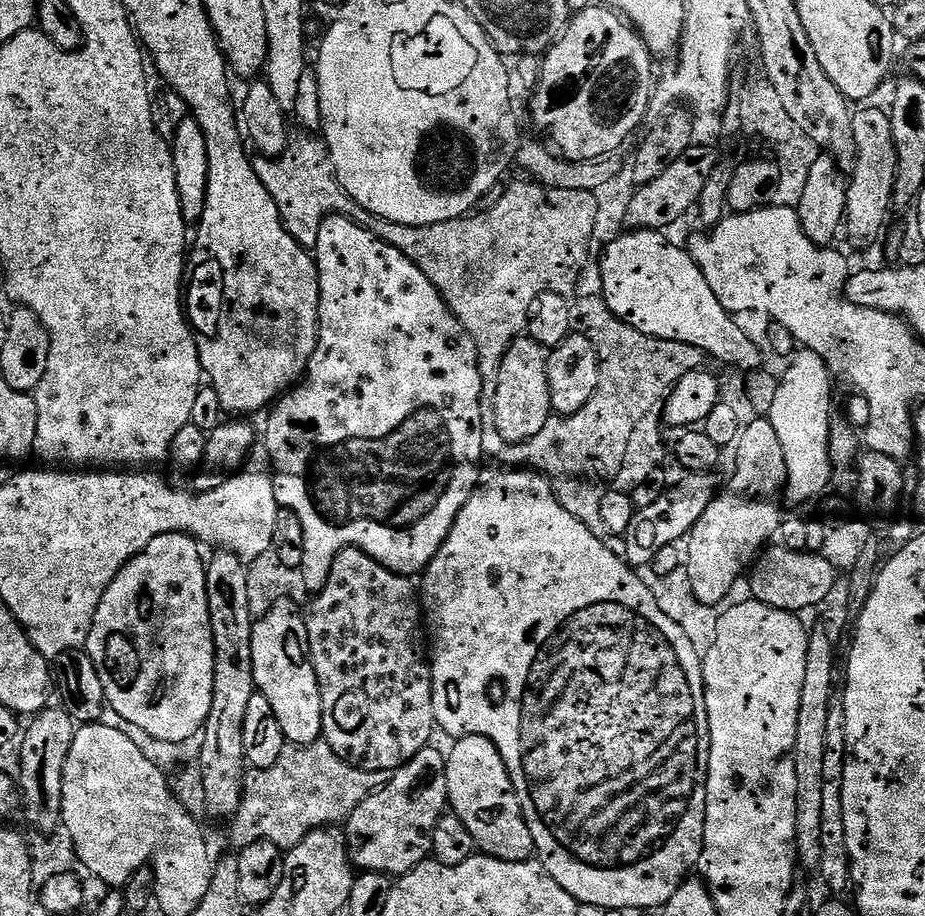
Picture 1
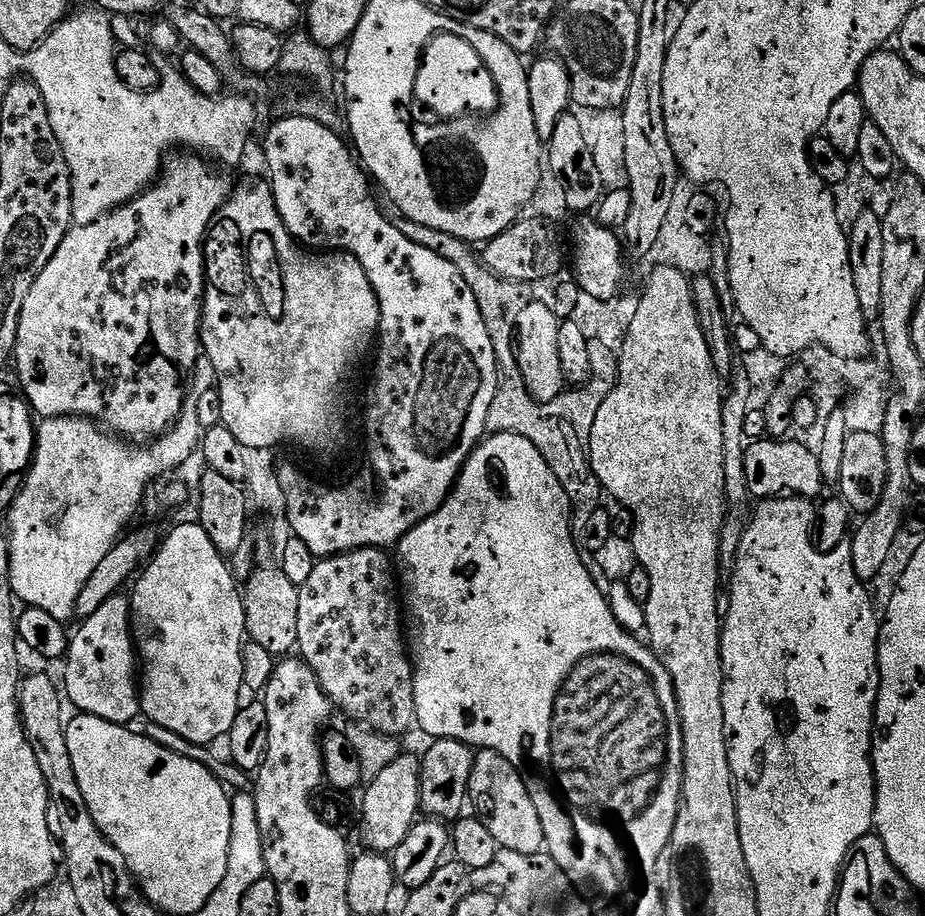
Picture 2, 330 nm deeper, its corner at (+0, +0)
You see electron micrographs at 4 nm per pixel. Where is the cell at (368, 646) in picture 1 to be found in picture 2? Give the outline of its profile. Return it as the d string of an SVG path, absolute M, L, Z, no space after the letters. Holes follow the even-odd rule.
M355 548L352 552L342 552L336 556L320 558L315 561L313 573L306 579L304 585L299 587L298 598L298 638L296 648L305 664L314 670L320 688L328 695L329 700L337 709L340 708L352 720L361 720L361 725L367 726L371 731L381 732L387 736L403 737L408 727L416 724L416 707L414 706L414 678L412 677L412 661L410 649L406 643L406 632L402 627L402 604L398 599L398 584L394 579L394 564L387 551L379 548Z

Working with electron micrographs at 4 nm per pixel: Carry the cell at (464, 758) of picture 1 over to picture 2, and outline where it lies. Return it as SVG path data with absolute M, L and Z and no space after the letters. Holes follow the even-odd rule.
M489 748L475 753L476 761L470 774L468 799L475 815L494 834L497 845L518 854L538 855L546 848L546 830L540 821L540 812L534 810L530 790L526 786L521 769L515 768L500 752Z

